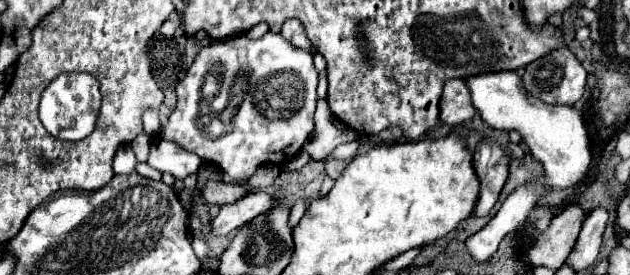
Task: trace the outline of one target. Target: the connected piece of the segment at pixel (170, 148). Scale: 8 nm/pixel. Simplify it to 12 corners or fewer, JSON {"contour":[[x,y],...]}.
{"contour":[[154,139],[146,163],[184,179],[202,159],[178,143]]}

